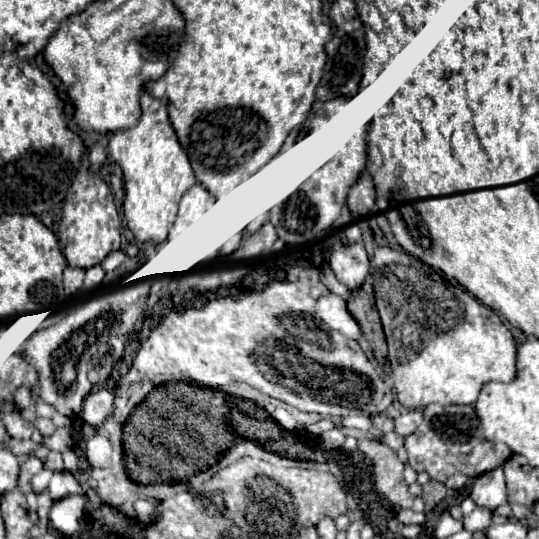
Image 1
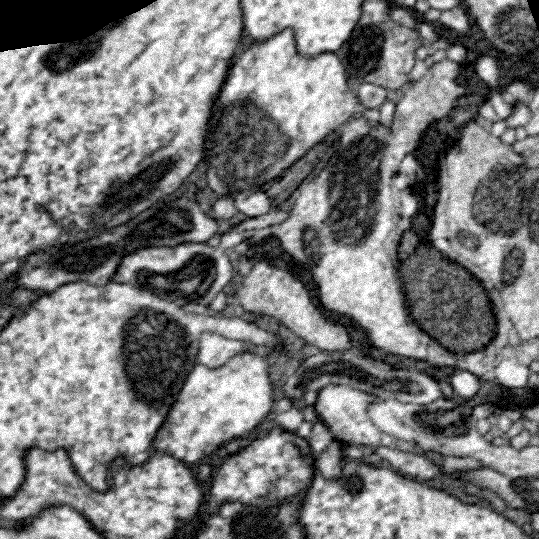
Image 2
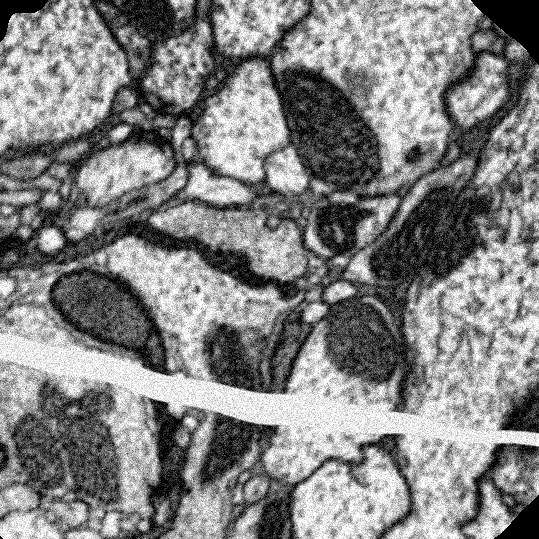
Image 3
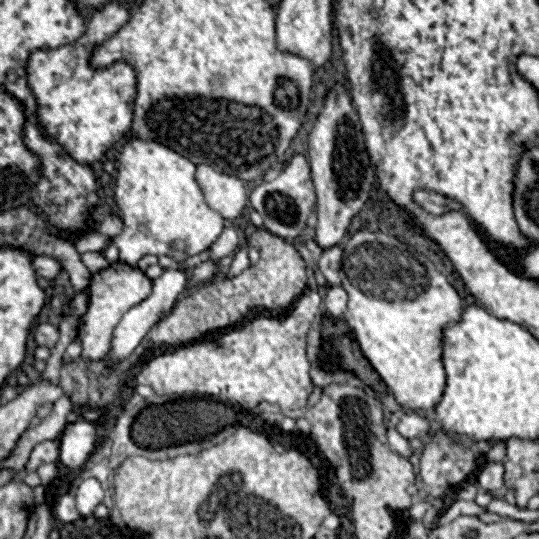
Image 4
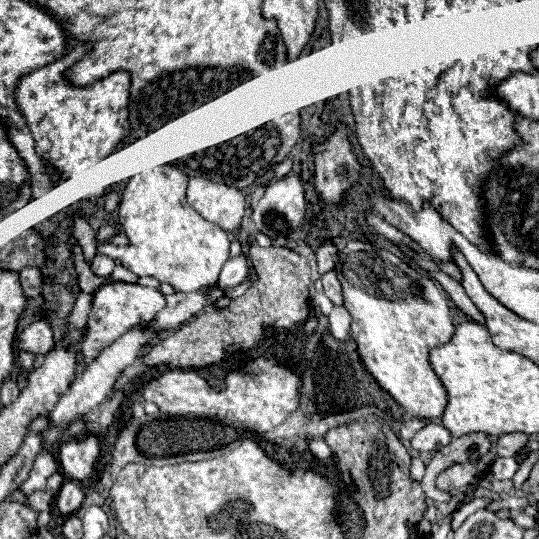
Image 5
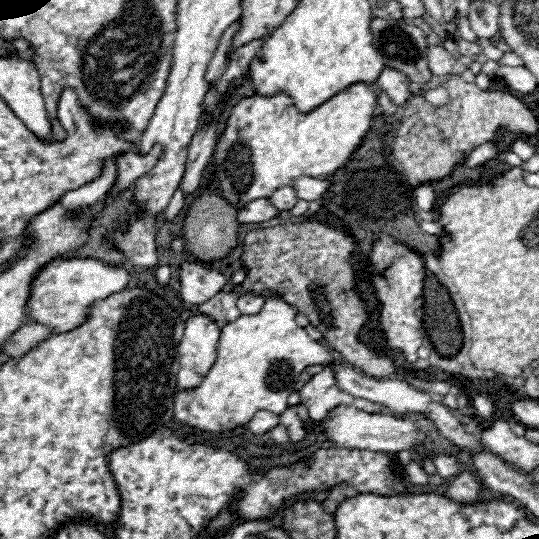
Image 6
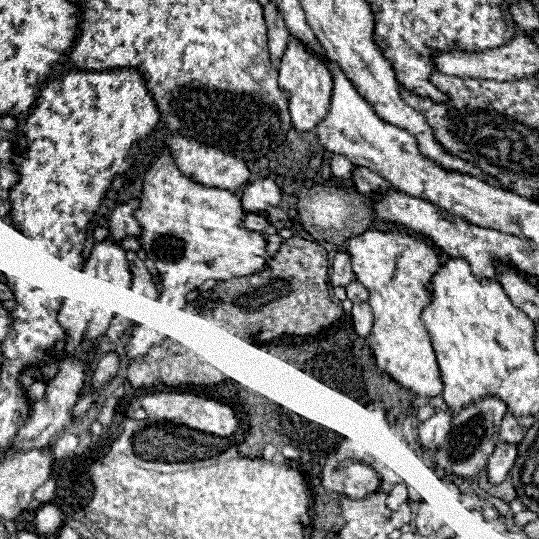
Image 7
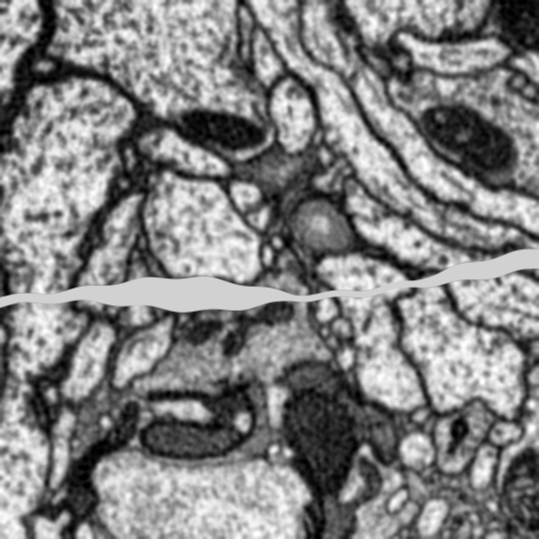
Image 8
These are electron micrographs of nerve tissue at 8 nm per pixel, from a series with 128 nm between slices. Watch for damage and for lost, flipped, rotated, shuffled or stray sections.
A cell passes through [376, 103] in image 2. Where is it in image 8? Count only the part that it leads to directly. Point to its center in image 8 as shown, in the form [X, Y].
[415, 450]

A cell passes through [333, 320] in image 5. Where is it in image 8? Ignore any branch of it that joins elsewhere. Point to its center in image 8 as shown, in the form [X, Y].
[345, 355]

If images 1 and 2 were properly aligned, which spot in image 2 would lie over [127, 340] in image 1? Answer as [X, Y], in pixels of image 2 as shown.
[390, 370]

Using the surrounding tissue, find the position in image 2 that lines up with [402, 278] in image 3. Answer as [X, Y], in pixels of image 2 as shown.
[169, 201]

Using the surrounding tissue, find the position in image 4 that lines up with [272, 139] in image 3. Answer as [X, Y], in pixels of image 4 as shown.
[189, 179]

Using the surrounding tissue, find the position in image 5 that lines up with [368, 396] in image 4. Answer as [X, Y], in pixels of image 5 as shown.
[381, 410]

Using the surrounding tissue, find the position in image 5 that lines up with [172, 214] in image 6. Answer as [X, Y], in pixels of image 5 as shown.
[343, 194]

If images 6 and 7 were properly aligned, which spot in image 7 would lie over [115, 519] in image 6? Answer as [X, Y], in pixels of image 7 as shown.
[79, 62]

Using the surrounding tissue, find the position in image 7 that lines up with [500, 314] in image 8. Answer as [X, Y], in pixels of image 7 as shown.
[514, 282]

